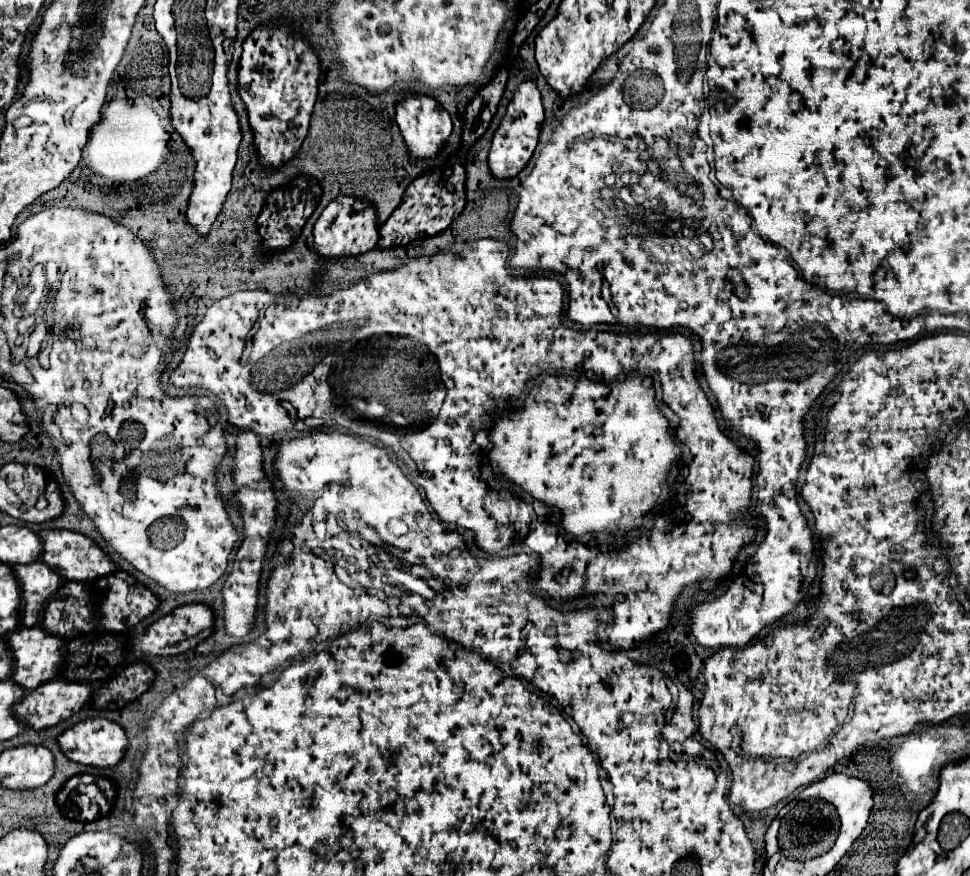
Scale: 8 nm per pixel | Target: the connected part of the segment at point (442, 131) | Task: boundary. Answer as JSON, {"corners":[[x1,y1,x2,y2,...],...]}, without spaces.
{"corners":[[410,95,404,101,400,101,396,105,396,121,412,159,434,159,444,149,452,133,450,115,434,99,422,97,422,95]]}

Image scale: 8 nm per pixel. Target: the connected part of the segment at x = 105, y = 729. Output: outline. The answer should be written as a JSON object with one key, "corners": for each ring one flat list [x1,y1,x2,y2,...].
{"corners":[[86,719,86,721,80,721,76,723,74,727,62,731,58,737,58,747,60,751,74,763,82,763,82,765,92,765,92,767,114,767,126,747,128,747,128,741,126,741,126,735,124,735,124,729,120,725,116,725,114,721,110,719]]}

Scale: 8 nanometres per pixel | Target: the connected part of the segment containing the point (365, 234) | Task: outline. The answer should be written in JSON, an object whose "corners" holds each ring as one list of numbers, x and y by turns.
{"corners":[[338,197,334,199,320,215,314,225,314,247,322,261,356,257,376,247,378,243,378,221,374,207,368,201,360,201,354,197]]}

